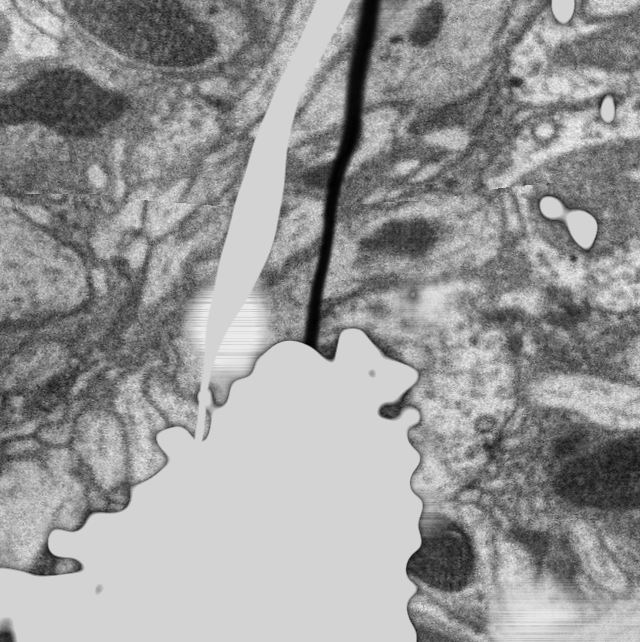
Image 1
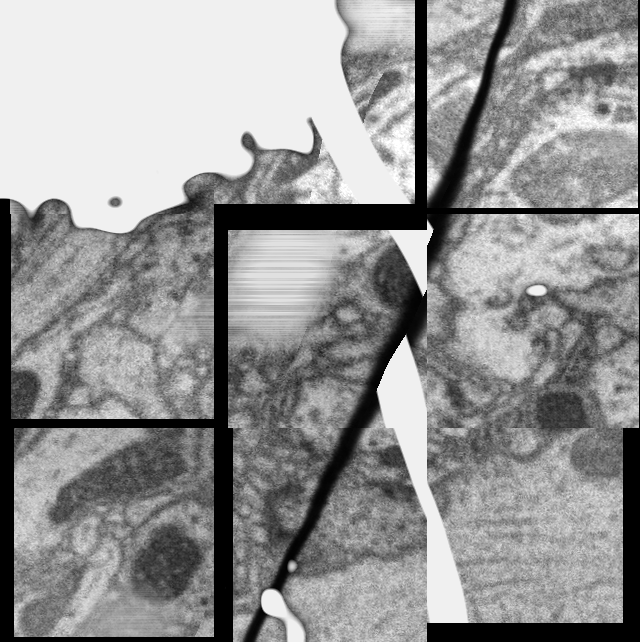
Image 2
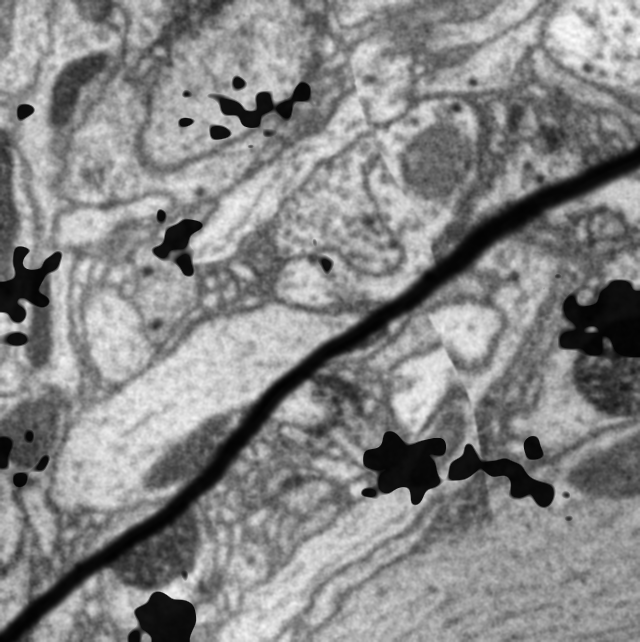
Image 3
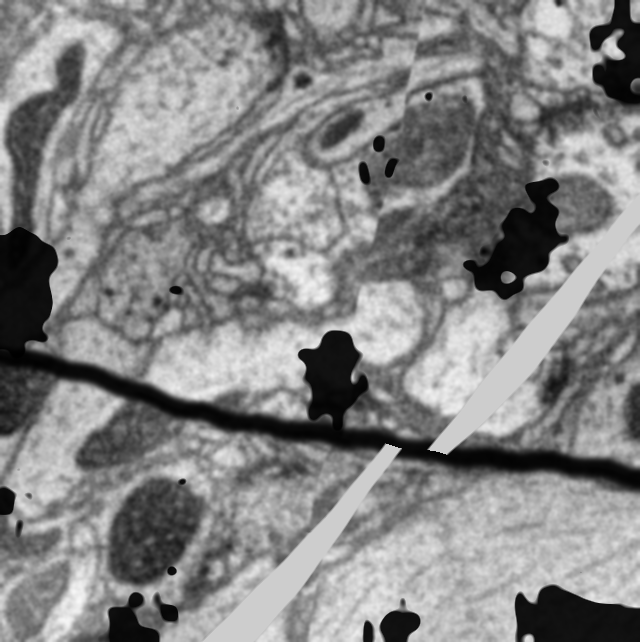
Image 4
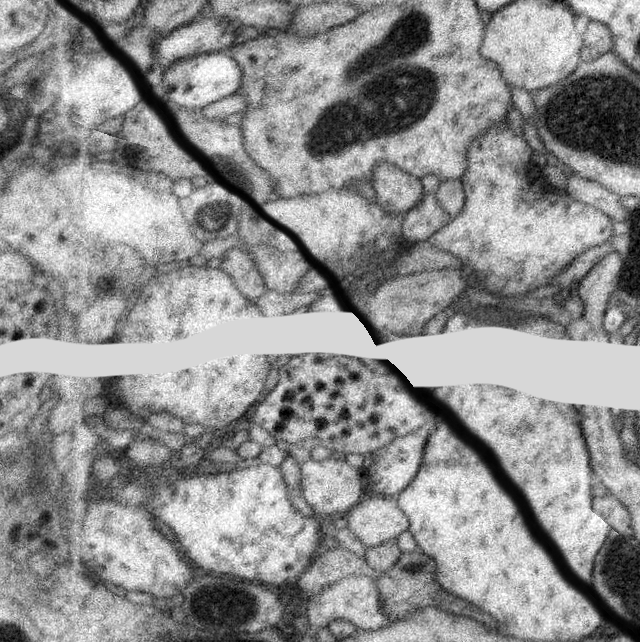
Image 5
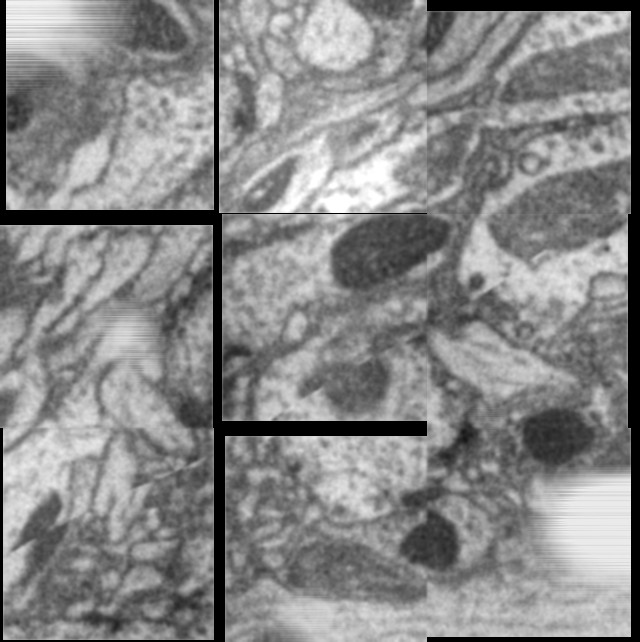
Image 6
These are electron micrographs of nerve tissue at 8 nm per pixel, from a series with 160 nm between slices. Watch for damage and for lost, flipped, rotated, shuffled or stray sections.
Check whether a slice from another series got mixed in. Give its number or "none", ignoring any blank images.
5

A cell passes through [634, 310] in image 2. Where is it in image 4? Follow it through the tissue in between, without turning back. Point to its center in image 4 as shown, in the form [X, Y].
[532, 309]

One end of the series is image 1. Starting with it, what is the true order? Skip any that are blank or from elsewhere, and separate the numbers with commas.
1, 6, 2, 4, 3

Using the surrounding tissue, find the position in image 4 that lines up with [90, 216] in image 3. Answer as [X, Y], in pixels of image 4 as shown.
[62, 209]

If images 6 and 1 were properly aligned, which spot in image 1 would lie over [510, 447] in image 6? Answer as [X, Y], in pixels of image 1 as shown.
[527, 461]

